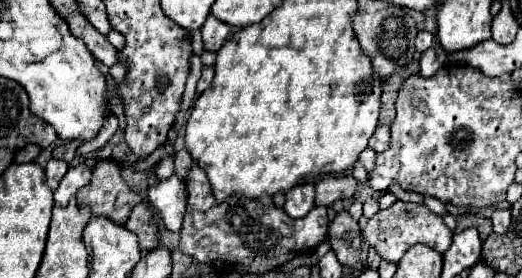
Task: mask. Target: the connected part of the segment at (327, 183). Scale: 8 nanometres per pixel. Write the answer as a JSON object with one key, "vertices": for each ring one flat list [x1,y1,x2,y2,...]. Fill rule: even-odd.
{"vertices":[[326,175,316,183,316,205,332,205,338,199,348,199,356,193,358,189,358,181,354,181,354,177,350,175,342,175,342,177,332,177]]}

